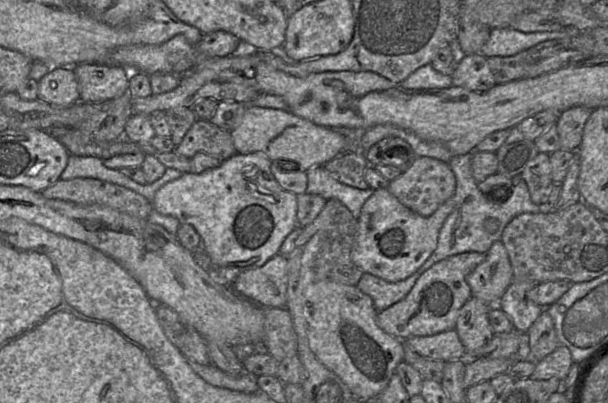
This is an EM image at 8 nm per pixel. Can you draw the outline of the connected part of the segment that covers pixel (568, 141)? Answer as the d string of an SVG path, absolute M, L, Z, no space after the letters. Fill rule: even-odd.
M572 107L560 113L555 123L560 138L560 150L578 150L582 143L585 124L591 114L592 110L585 107Z

